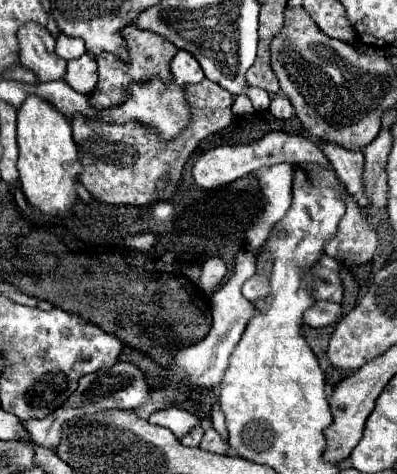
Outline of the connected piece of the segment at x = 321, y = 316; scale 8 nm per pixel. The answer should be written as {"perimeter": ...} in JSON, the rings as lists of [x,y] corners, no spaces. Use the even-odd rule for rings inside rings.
{"perimeter":[[[316,302],[312,308],[306,310],[304,322],[312,328],[324,328],[338,322],[342,316],[342,308],[336,302]]]}

